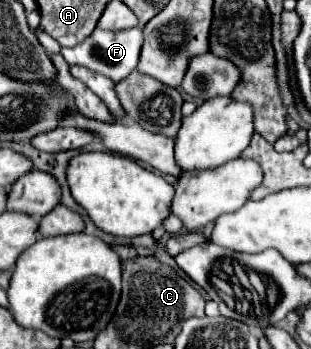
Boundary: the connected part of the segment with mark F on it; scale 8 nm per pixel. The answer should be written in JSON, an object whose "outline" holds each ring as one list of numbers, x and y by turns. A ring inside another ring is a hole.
{"outline":[[97,28,97,30,93,30,91,36,87,36,77,46,61,48,61,54,69,66,85,66,93,72,99,72,99,74,111,78,113,82,121,82,137,68,141,46,143,46,143,32,139,28,119,30,119,32,107,32,107,30]]}

